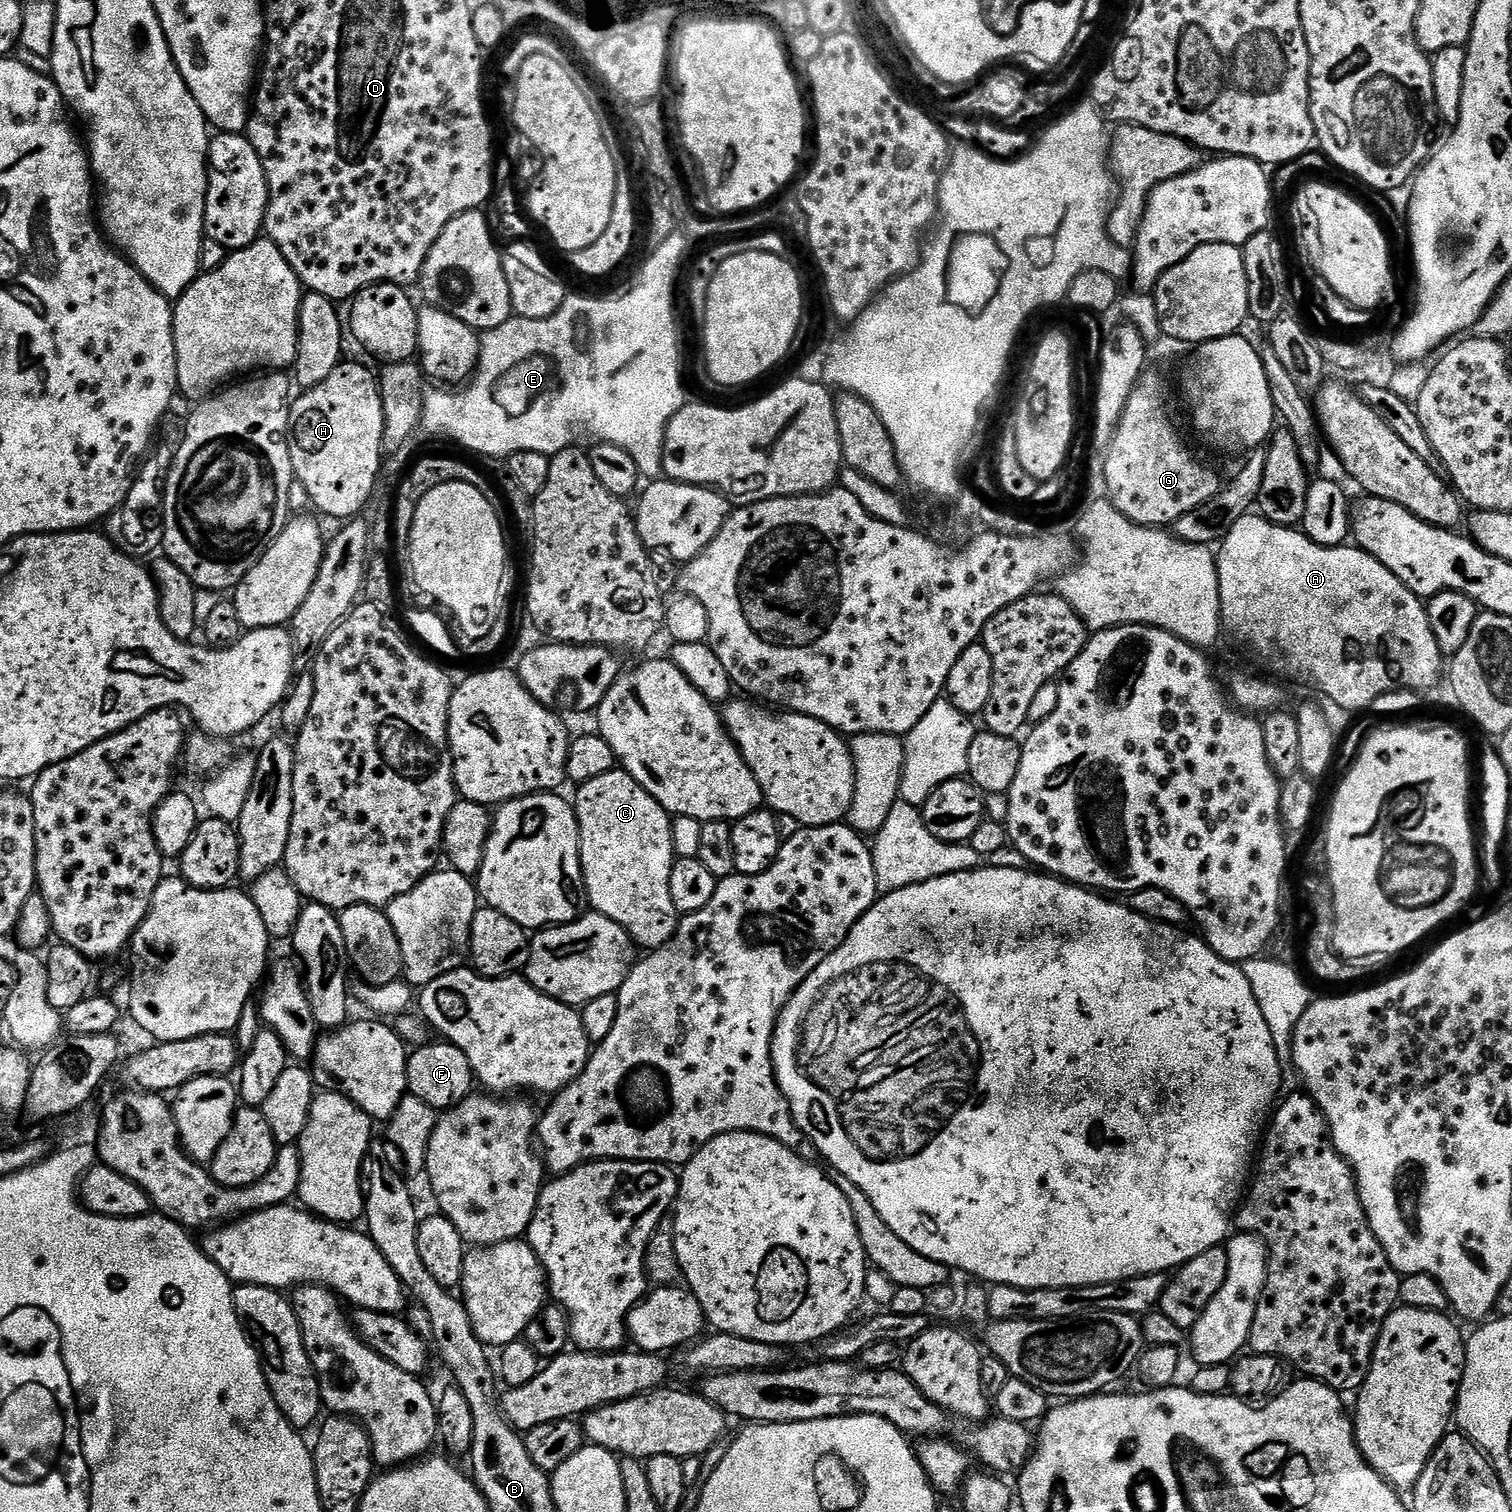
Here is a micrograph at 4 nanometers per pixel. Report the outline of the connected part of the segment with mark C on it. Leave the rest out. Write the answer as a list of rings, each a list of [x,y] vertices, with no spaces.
[[[613,770],[600,775],[598,778],[590,778],[590,782],[579,785],[575,791],[576,800],[574,799],[574,807],[576,810],[578,830],[580,831],[580,865],[582,866],[582,874],[584,875],[584,895],[587,903],[590,905],[591,911],[600,912],[606,918],[618,922],[618,926],[622,926],[626,929],[633,941],[635,941],[639,947],[641,944],[644,950],[660,948],[666,942],[670,942],[670,938],[676,932],[678,923],[678,913],[674,906],[674,898],[670,898],[670,874],[672,873],[672,865],[674,863],[672,839],[670,838],[672,816],[634,777],[623,770]]]

